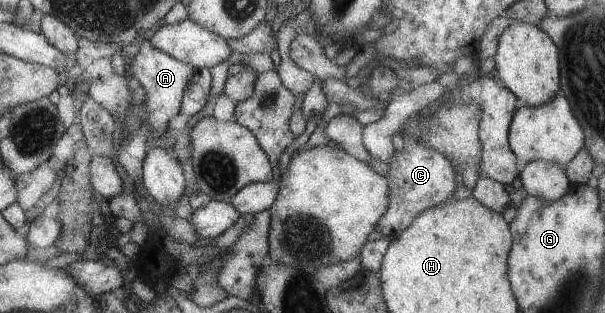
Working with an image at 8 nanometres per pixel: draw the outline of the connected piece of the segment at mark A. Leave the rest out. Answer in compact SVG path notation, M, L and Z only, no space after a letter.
M144 39L144 43L138 46L135 56L128 75L134 76L145 87L146 100L142 107L144 123L148 124L153 132L162 135L168 129L170 121L178 117L186 86L194 77L197 68L160 51L147 39Z

